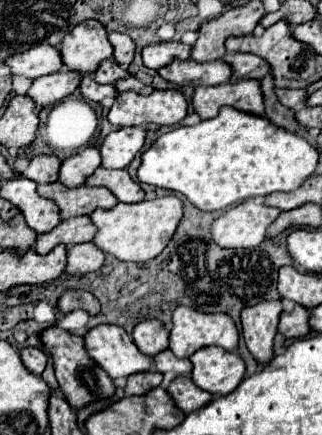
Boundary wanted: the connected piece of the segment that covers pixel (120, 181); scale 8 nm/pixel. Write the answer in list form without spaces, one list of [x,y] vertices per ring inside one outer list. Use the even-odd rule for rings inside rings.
[[[99,167],[85,181],[85,185],[93,185],[93,187],[103,185],[103,187],[111,189],[121,203],[139,203],[139,201],[145,199],[145,191],[139,187],[139,183],[135,183],[131,179],[127,169],[105,169],[105,167]]]

